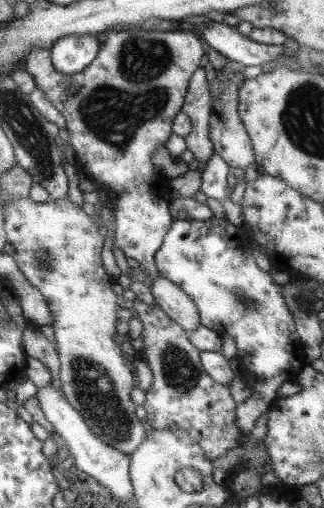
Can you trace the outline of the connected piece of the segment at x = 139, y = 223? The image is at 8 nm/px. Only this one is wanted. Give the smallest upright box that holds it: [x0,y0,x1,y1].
[23,28,204,280]

